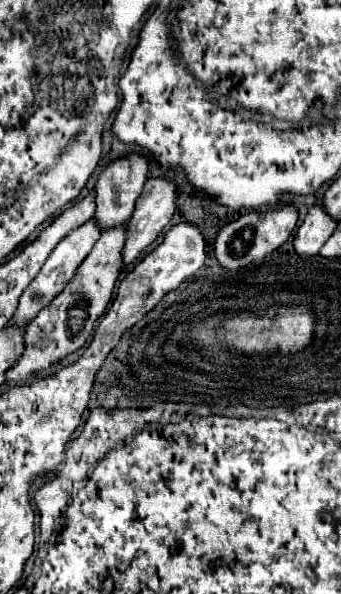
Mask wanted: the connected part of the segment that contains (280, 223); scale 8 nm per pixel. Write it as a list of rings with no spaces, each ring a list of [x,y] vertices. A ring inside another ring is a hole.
[[[282,205],[282,209],[266,209],[266,211],[252,211],[242,215],[240,219],[222,227],[214,241],[214,255],[222,269],[238,271],[242,267],[260,263],[266,255],[278,249],[282,243],[288,241],[298,221],[298,211],[292,205]]]

